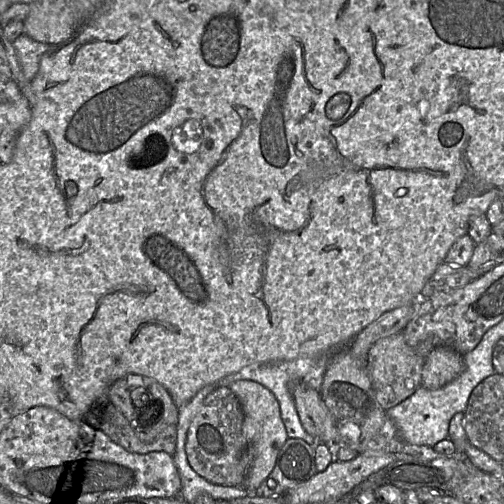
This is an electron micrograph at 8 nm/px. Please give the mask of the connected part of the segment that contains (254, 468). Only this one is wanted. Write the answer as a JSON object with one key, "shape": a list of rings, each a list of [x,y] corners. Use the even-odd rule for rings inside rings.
{"shape":[[[247,379],[233,381],[225,387],[235,395],[245,415],[243,433],[248,441],[251,463],[242,487],[254,495],[259,485],[272,472],[279,450],[289,436],[281,418],[278,401],[271,391],[258,382]]]}

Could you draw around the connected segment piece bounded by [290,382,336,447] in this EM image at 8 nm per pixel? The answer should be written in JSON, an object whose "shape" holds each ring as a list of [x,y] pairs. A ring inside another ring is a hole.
{"shape":[[[294,382],[290,391],[300,422],[306,432],[317,438],[320,443],[332,447],[336,430],[319,392],[301,382]]]}

